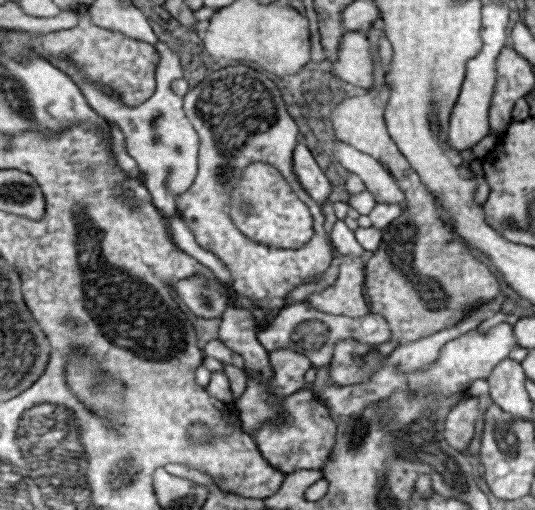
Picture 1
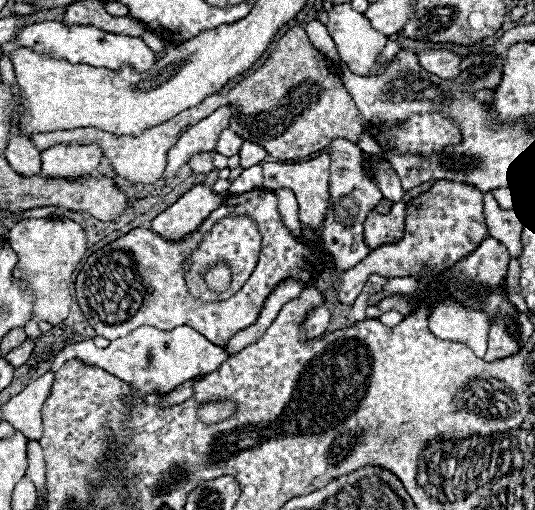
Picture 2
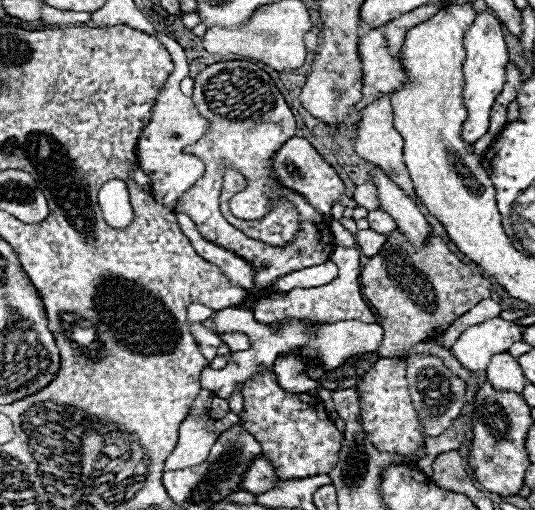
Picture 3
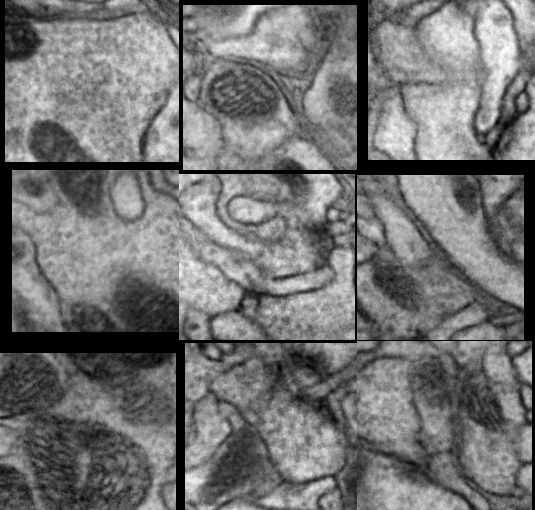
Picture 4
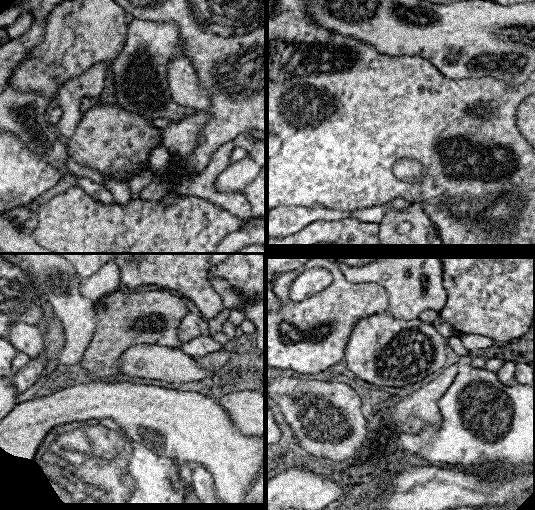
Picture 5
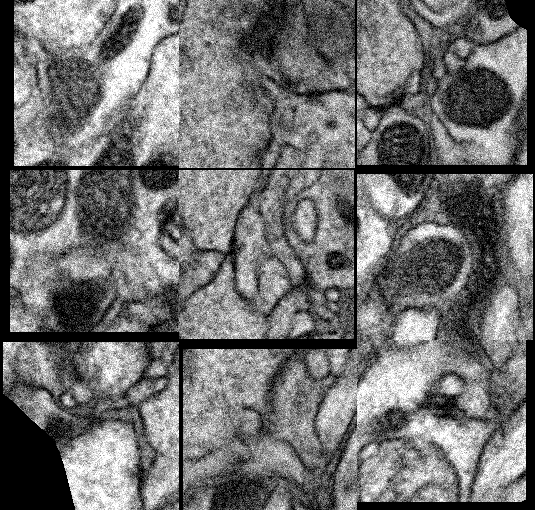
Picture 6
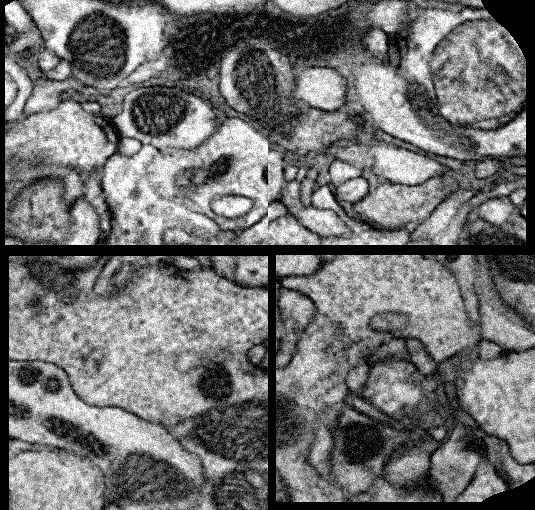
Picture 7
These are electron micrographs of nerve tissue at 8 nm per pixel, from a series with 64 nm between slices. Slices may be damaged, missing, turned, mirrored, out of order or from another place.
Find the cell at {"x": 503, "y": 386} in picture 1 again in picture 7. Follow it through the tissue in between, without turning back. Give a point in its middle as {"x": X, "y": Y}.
{"x": 499, "y": 210}

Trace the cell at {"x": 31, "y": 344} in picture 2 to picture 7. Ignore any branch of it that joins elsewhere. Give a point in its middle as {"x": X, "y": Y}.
{"x": 48, "y": 60}

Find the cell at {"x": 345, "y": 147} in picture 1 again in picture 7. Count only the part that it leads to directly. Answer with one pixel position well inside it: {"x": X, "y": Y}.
{"x": 409, "y": 168}

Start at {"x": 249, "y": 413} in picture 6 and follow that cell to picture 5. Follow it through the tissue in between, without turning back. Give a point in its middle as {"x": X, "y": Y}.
{"x": 106, "y": 279}

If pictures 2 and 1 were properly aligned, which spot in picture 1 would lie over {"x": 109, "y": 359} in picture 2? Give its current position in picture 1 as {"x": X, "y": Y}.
{"x": 166, "y": 95}

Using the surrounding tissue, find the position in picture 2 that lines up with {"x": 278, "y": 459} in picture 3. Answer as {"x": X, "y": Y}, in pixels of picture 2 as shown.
{"x": 471, "y": 241}

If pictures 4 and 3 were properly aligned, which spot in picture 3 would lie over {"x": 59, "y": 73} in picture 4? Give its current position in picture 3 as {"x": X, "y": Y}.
{"x": 54, "y": 82}

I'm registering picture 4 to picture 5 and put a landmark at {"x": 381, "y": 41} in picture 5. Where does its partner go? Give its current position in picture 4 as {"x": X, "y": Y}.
{"x": 57, "y": 311}

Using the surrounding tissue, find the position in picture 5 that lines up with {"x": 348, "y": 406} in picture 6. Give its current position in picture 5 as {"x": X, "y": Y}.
{"x": 157, "y": 370}

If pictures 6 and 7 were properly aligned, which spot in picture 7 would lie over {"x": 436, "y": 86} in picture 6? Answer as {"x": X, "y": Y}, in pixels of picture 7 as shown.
{"x": 90, "y": 85}

